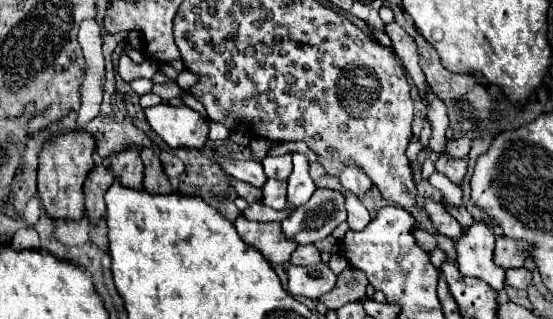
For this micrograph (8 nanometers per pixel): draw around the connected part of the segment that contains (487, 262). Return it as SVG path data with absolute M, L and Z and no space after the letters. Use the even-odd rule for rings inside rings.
M485 221L473 223L473 227L467 229L461 235L461 239L457 241L457 267L463 275L483 279L491 289L495 289L499 293L505 287L505 269L499 269L499 265L495 265L491 249L495 249L495 235L493 235L491 227Z

